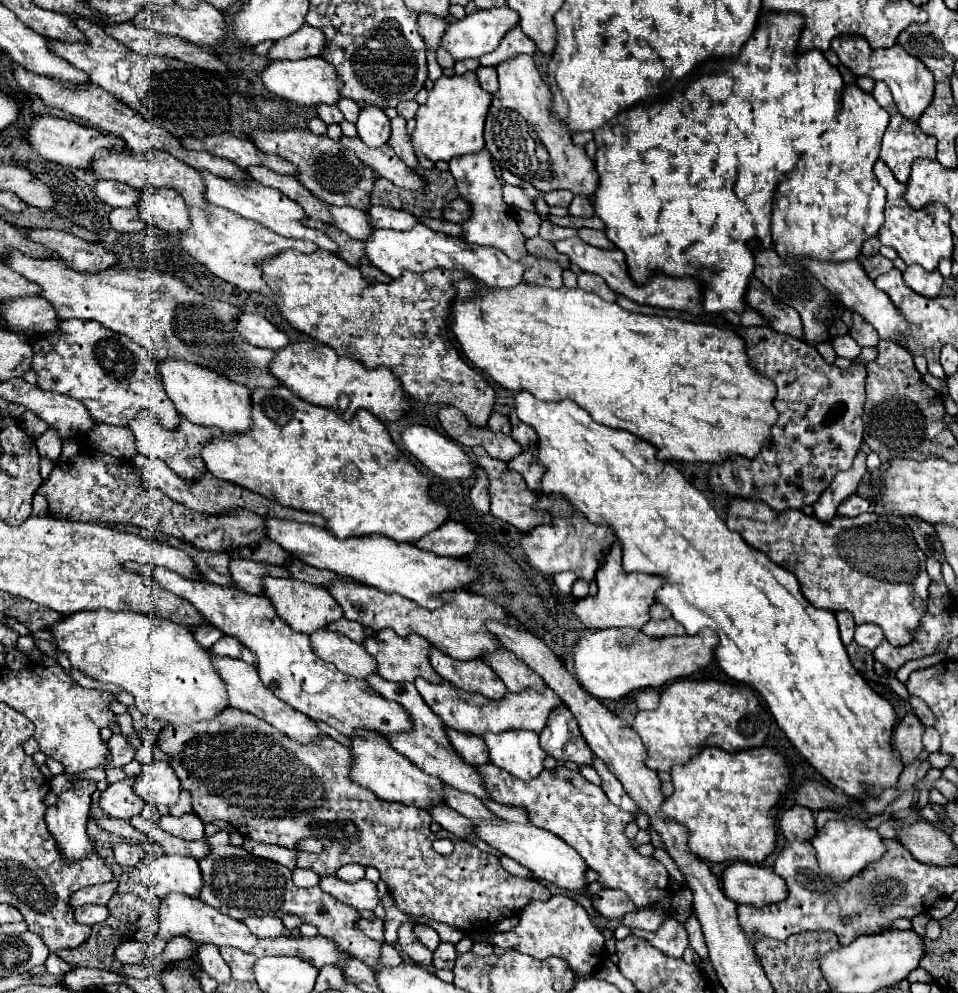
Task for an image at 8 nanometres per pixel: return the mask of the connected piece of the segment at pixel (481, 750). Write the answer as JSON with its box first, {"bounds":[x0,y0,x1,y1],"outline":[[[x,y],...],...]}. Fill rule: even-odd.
{"bounds":[444,728,490,766],"outline":[[[444,728],[444,732],[446,732],[452,748],[456,750],[456,754],[466,764],[478,766],[478,764],[488,764],[490,762],[488,748],[484,746],[484,742],[482,742],[480,736],[464,734],[464,732],[458,732],[458,730],[452,730],[452,728]]]}

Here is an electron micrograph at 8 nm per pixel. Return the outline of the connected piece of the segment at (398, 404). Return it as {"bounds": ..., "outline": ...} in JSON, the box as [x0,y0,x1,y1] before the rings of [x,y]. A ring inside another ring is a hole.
{"bounds":[270,342,410,420],"outline":[[[294,342],[286,348],[280,348],[274,352],[274,358],[270,362],[270,372],[276,380],[280,380],[288,390],[292,390],[298,398],[326,406],[326,408],[338,408],[338,396],[346,394],[350,398],[350,406],[346,408],[346,418],[352,418],[352,414],[360,408],[370,410],[378,420],[398,420],[404,412],[410,410],[408,398],[400,390],[400,382],[390,372],[390,368],[378,366],[378,368],[366,368],[362,362],[338,356],[330,346],[320,342]]]}

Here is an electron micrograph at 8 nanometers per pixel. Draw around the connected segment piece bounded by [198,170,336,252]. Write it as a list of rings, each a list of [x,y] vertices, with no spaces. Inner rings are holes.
[[[198,170],[204,184],[206,184],[206,190],[204,190],[204,198],[214,204],[214,206],[222,206],[242,218],[248,218],[248,220],[254,220],[258,224],[262,224],[264,228],[276,232],[276,234],[282,234],[286,238],[302,238],[302,240],[310,240],[314,244],[318,244],[318,248],[322,250],[328,250],[328,252],[336,252],[336,244],[322,232],[318,230],[312,230],[312,228],[304,228],[300,222],[304,220],[304,210],[300,210],[300,206],[296,206],[294,200],[290,200],[288,196],[282,196],[280,190],[274,190],[274,188],[268,188],[264,184],[260,184],[258,180],[254,178],[244,178],[242,182],[236,182],[236,180],[230,180],[230,178],[222,178],[222,176],[216,176],[216,174],[210,174],[208,170]]]

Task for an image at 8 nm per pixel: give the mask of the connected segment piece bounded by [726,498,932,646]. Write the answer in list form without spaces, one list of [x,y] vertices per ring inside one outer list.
[[[746,498],[732,499],[728,510],[727,526],[740,532],[752,548],[762,550],[766,556],[770,556],[772,562],[794,572],[802,594],[812,606],[832,612],[848,610],[852,612],[856,624],[878,624],[884,632],[884,638],[892,646],[904,646],[914,640],[920,618],[928,610],[928,586],[932,584],[932,578],[926,572],[926,556],[918,548],[904,518],[898,514],[872,512],[860,514],[856,518],[836,516],[832,522],[820,522],[814,516],[806,516],[802,510],[776,512],[762,501]]]

